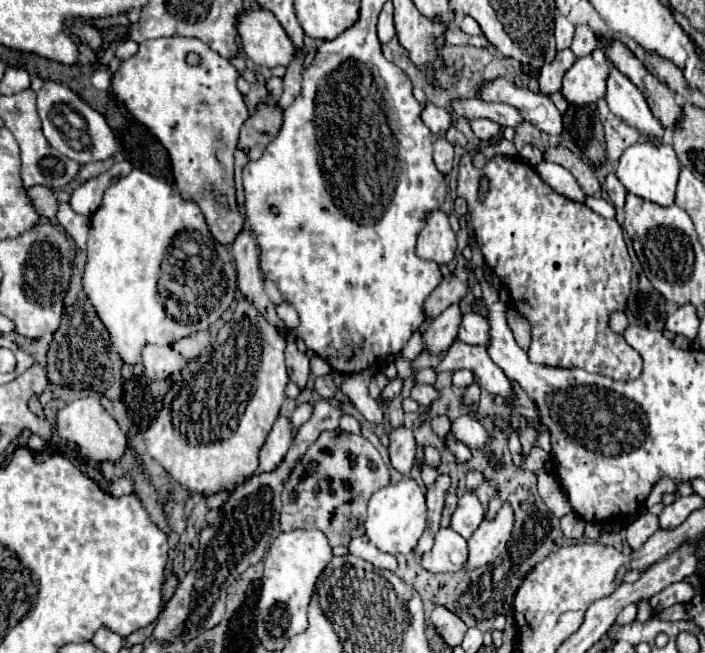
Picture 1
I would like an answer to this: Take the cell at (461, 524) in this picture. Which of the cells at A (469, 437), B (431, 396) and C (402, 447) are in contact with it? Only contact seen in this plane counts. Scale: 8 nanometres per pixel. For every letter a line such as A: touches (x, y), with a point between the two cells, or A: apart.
A: apart
B: apart
C: apart

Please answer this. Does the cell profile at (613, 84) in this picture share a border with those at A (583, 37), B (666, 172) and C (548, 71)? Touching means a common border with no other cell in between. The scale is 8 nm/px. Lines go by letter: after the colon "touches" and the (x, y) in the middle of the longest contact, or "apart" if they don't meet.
A: apart
B: touches (653, 138)
C: apart

